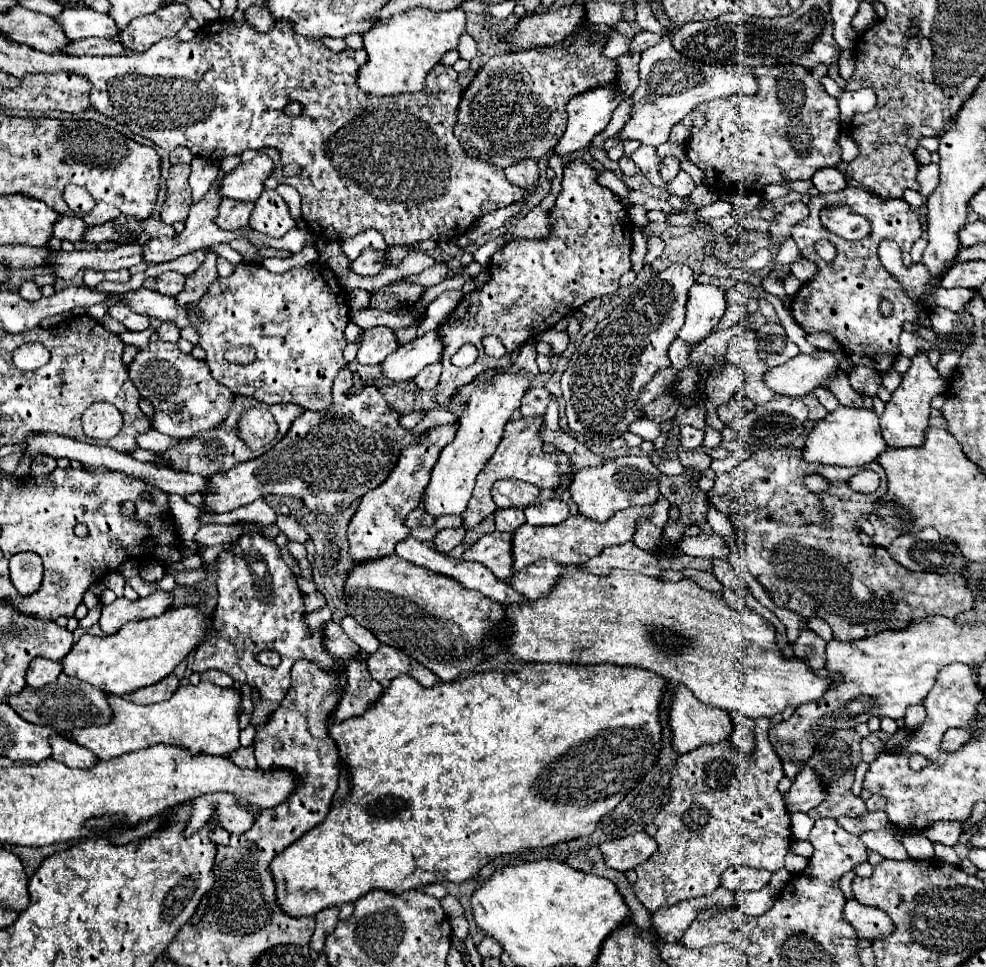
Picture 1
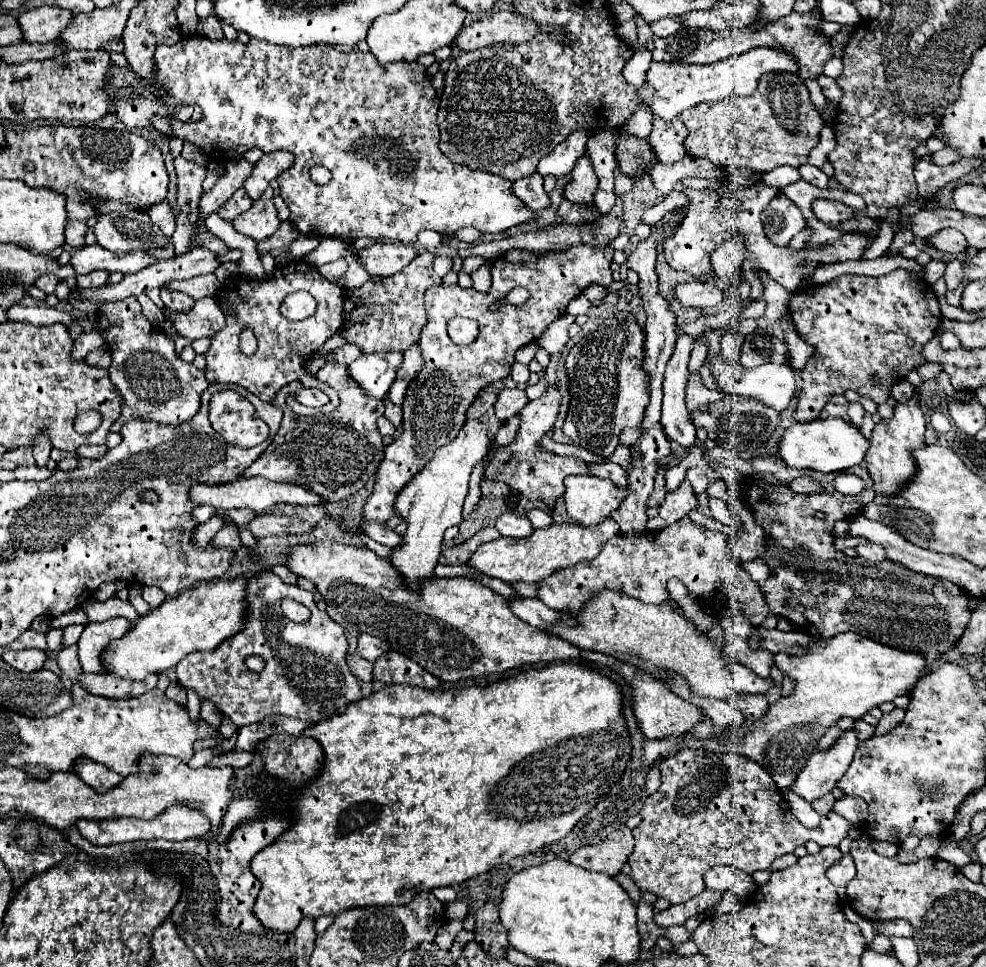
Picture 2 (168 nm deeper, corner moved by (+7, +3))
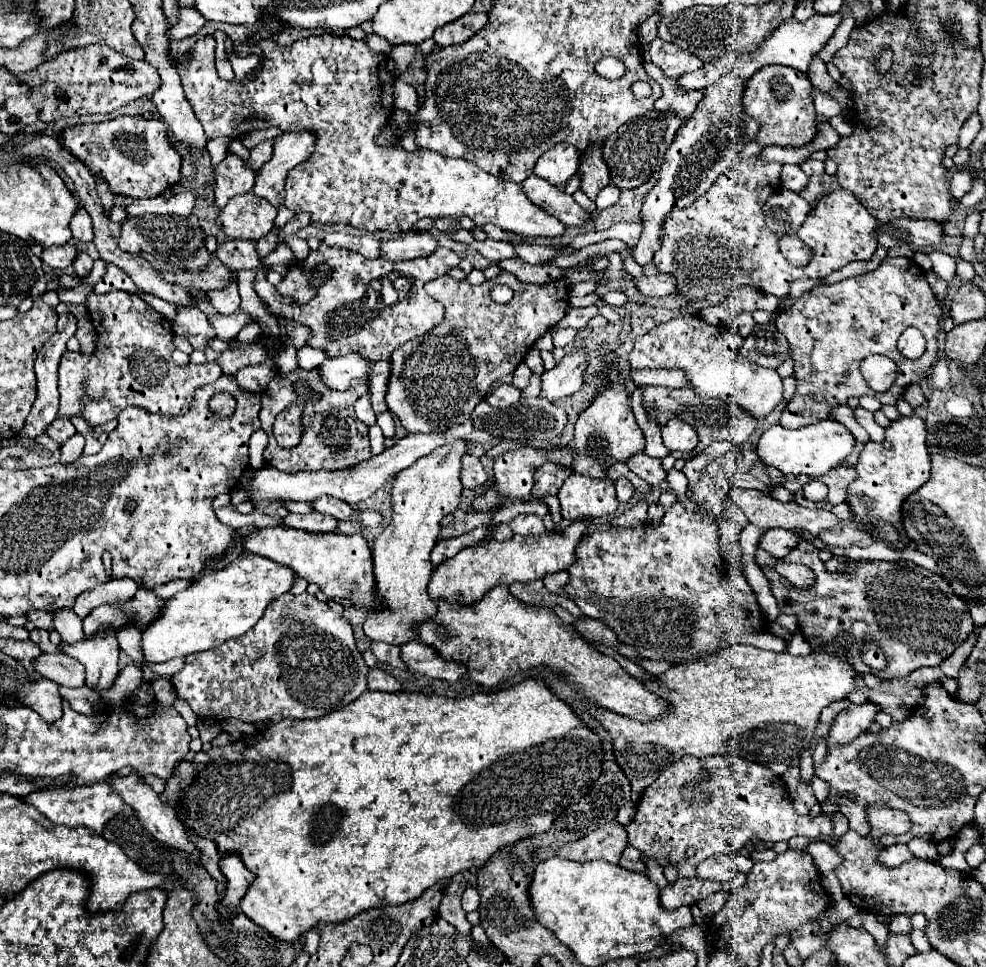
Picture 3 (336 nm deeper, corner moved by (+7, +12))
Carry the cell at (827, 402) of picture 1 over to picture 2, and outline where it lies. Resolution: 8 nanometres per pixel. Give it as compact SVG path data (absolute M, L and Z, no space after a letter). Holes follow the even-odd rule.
M841 395L841 397L833 397L833 401L829 405L825 405L825 409L821 411L821 419L829 419L829 417L841 417L841 419L849 419L847 417L847 405L849 401Z

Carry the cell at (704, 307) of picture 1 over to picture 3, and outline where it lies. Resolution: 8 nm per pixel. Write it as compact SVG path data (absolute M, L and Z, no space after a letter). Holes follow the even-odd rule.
M679 416L671 418L665 424L665 428L661 428L661 434L663 434L663 444L669 450L693 450L699 442L697 432L689 424L685 424L685 420L681 420Z

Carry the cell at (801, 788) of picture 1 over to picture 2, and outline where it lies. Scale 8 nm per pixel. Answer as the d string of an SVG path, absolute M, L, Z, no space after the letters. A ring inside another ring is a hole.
M855 729L845 731L843 737L837 739L837 745L831 745L829 749L815 751L805 765L805 769L799 773L799 777L793 783L793 791L807 801L815 801L835 787L835 783L841 779L841 775L849 769L853 755L857 751L859 739Z

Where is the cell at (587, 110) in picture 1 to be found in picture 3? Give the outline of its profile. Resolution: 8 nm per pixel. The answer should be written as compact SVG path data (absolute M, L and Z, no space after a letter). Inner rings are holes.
M565 142L555 144L549 152L545 152L537 160L533 174L545 178L551 184L567 182L579 168L579 156L581 154L571 144L565 144Z

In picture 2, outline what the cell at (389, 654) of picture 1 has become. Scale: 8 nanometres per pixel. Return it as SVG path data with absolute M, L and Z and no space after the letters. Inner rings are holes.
M389 651L385 657L375 661L373 667L375 679L381 683L399 683L399 685L415 685L415 687L425 687L425 689L435 689L439 687L439 679L431 673L427 673L421 665L411 661L409 657Z

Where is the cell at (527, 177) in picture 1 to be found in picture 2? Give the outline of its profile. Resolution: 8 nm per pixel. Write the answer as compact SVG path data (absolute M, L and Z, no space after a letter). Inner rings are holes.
M533 173L531 177L523 177L521 181L515 181L513 193L533 211L541 211L551 205L549 195L543 191L543 177L537 177L537 173Z

